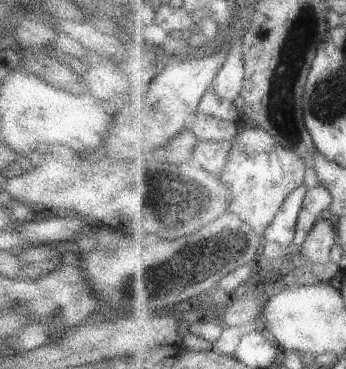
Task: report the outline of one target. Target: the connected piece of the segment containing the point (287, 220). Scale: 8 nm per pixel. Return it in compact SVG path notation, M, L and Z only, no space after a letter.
M307 186L300 187L287 201L280 215L273 220L271 226L264 235L267 242L278 243L289 250L291 243L296 238L296 225L300 220L300 215L304 206L304 201L308 196Z

